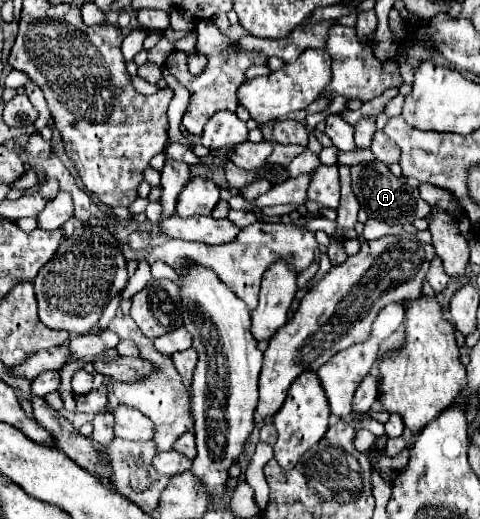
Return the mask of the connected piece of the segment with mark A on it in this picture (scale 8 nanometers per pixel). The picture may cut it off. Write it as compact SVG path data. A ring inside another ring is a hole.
M379 160L359 162L359 164L351 166L351 178L353 178L353 192L357 194L357 200L361 202L361 208L371 218L385 220L387 224L411 224L413 220L425 218L431 212L431 206L419 196L419 190L403 184Z

